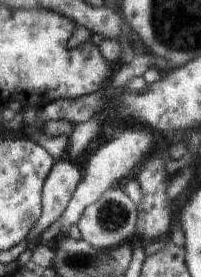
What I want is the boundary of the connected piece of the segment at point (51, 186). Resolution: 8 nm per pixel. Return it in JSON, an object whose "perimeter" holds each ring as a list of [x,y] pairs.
{"perimeter":[[[65,157],[57,159],[44,185],[43,216],[36,223],[33,234],[29,235],[29,242],[34,240],[40,232],[49,229],[53,222],[61,218],[81,180],[82,174],[72,161]]]}

